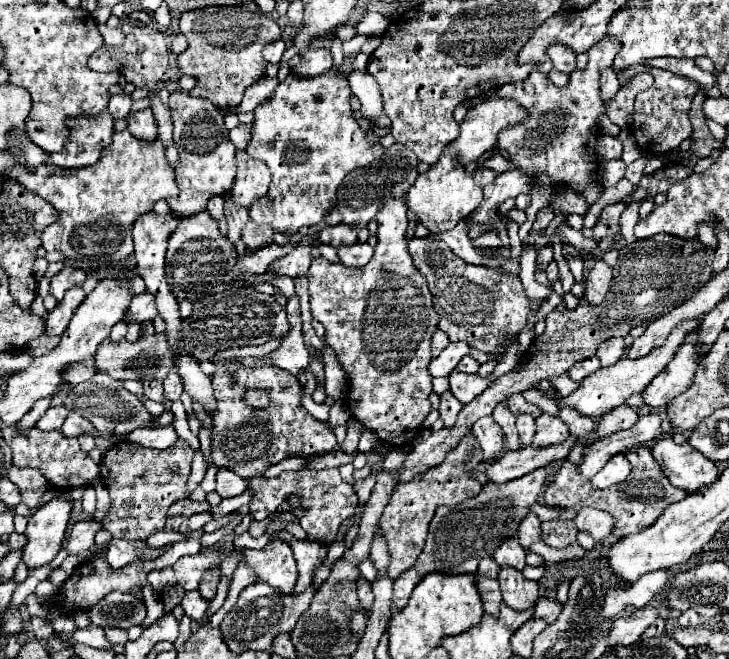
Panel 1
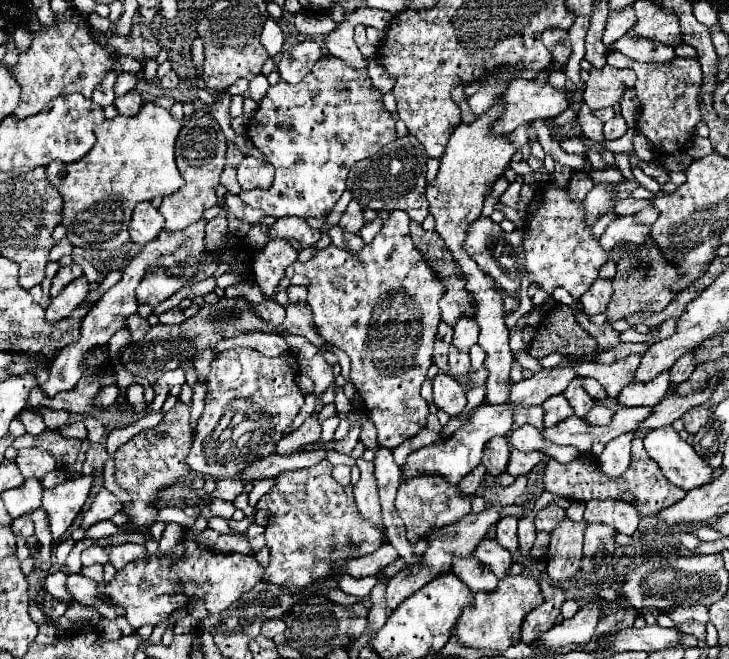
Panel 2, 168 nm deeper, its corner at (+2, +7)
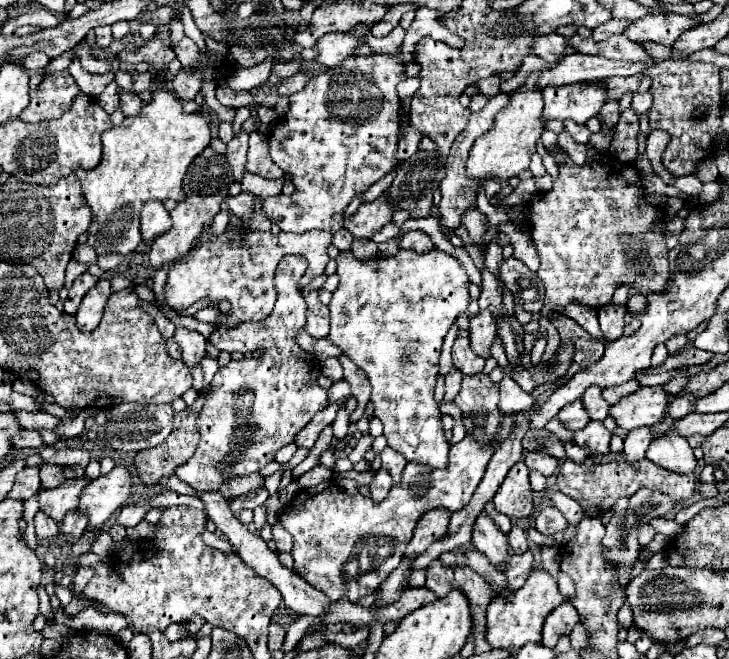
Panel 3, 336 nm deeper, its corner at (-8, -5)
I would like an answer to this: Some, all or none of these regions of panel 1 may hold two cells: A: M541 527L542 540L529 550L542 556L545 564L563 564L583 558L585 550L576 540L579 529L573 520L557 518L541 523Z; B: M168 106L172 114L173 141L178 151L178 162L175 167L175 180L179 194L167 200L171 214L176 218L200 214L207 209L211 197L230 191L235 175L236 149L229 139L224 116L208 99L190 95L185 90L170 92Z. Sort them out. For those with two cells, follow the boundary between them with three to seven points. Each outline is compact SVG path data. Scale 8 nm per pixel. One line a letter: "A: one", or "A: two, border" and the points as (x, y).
A: two, border (541, 541), (552, 547), (563, 547), (574, 541), (576, 542)
B: one

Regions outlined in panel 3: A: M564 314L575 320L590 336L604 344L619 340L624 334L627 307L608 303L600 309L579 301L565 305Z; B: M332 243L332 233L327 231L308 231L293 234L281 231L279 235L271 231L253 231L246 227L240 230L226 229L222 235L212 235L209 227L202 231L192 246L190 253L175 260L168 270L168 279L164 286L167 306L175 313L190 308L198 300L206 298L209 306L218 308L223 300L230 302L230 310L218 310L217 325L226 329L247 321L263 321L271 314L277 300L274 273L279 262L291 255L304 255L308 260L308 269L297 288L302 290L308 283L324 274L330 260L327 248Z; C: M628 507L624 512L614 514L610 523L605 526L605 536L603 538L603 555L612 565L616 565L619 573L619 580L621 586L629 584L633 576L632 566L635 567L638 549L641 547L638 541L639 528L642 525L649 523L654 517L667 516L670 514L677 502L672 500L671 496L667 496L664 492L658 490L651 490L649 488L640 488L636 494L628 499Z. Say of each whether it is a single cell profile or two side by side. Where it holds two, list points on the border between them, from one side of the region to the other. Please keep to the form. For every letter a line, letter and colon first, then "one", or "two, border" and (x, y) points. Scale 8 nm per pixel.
A: two, border (597, 309), (598, 327), (603, 341)
B: one
C: one

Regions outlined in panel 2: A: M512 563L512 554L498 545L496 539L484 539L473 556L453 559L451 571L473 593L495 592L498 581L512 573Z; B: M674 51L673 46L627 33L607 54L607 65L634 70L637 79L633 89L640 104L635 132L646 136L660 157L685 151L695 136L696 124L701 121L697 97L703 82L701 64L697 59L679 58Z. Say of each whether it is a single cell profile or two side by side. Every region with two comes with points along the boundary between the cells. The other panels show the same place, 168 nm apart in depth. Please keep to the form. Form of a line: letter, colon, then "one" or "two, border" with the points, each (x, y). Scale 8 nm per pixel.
A: two, border (473, 556), (477, 557), (498, 580)
B: two, border (609, 51), (620, 51), (631, 59), (640, 62), (665, 63), (679, 58)

